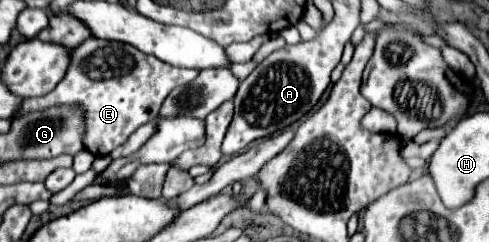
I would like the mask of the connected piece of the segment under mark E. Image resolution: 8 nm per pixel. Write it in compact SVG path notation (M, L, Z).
M91 37L87 41L83 41L79 47L73 49L71 53L71 65L67 75L63 77L63 81L45 97L35 97L35 99L25 99L23 105L17 109L19 113L25 113L27 109L45 109L51 105L59 105L59 103L81 103L83 109L87 111L87 135L85 135L85 147L89 153L103 157L109 155L113 149L117 149L121 143L125 143L129 139L129 135L141 127L143 123L147 123L149 119L153 119L159 109L161 103L165 101L165 97L179 85L189 85L195 77L199 75L199 71L195 69L179 69L167 63L161 63L157 57L153 55L145 55L141 51L137 51L137 47L129 47L127 43L107 43L105 39L97 39Z

